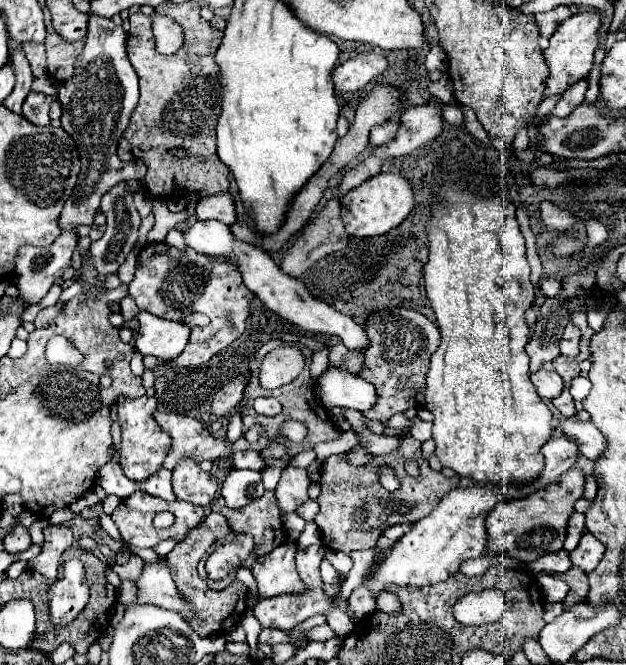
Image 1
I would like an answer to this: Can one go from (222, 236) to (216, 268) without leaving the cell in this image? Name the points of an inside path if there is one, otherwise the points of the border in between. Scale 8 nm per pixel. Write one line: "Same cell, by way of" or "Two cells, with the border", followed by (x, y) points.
Two cells, with the border (192, 248), (203, 256), (221, 257), (223, 260), (227, 260), (232, 265), (237, 266), (238, 271), (242, 274), (242, 279)

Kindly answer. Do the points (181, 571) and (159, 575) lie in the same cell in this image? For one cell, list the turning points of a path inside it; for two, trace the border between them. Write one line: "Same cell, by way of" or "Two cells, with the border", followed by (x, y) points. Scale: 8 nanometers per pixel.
Two cells, with the border (166, 557), (167, 566), (178, 591), (180, 591), (182, 597), (185, 597), (185, 600), (195, 605), (195, 619), (190, 622)

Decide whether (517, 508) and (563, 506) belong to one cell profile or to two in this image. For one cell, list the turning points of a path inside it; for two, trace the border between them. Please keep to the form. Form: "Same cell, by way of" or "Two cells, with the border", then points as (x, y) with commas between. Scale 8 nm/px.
Same cell, by way of (540, 507)

